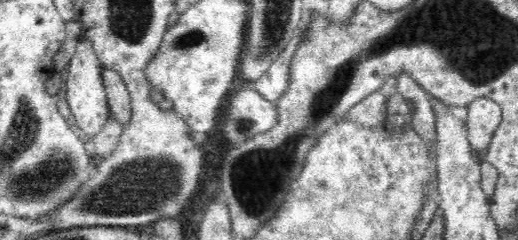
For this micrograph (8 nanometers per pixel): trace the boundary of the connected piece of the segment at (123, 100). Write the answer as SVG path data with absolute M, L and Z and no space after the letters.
M103 68L103 84L109 99L111 116L115 117L125 129L132 116L130 94L123 79L110 68Z

